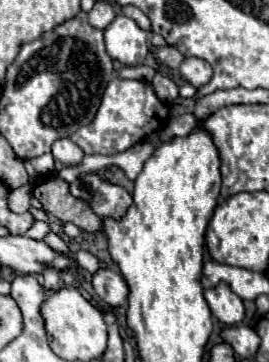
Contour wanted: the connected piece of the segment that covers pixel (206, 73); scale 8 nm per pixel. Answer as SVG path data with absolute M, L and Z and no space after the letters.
M185 58L179 72L193 86L203 86L213 76L213 68L209 66L209 62L205 62L201 58Z

